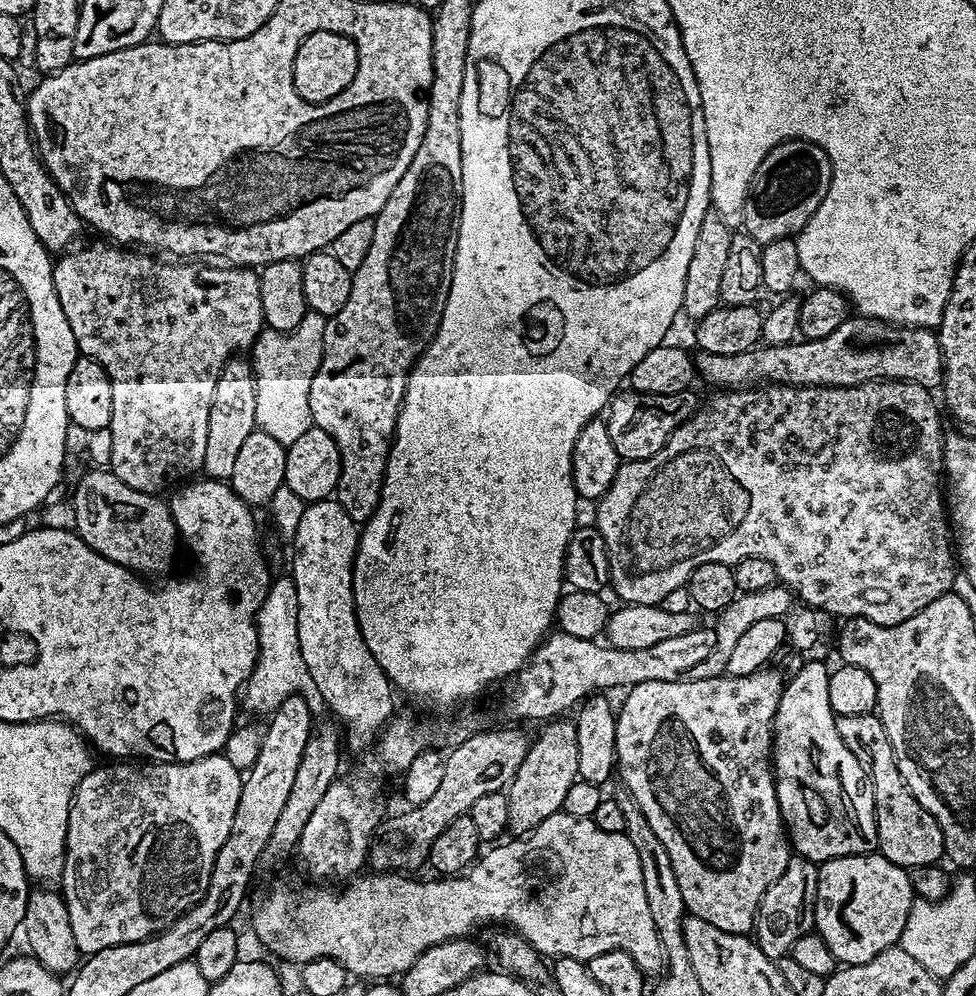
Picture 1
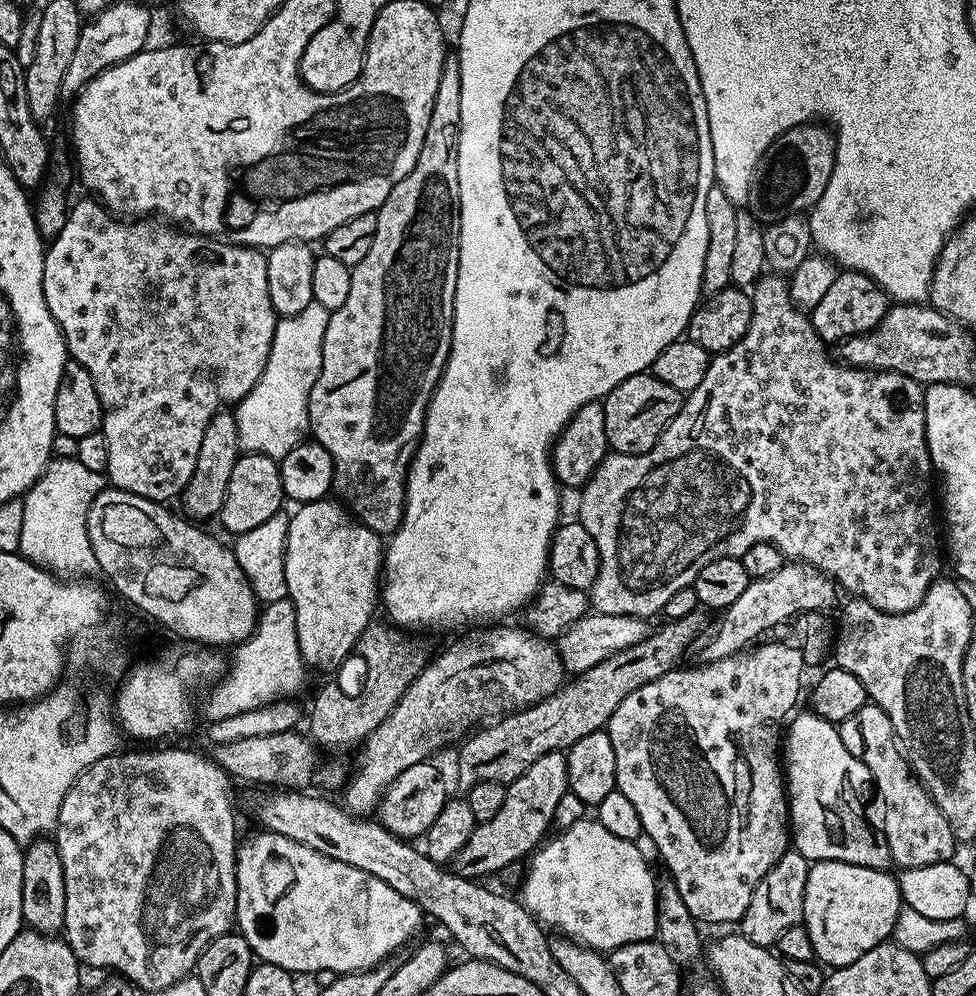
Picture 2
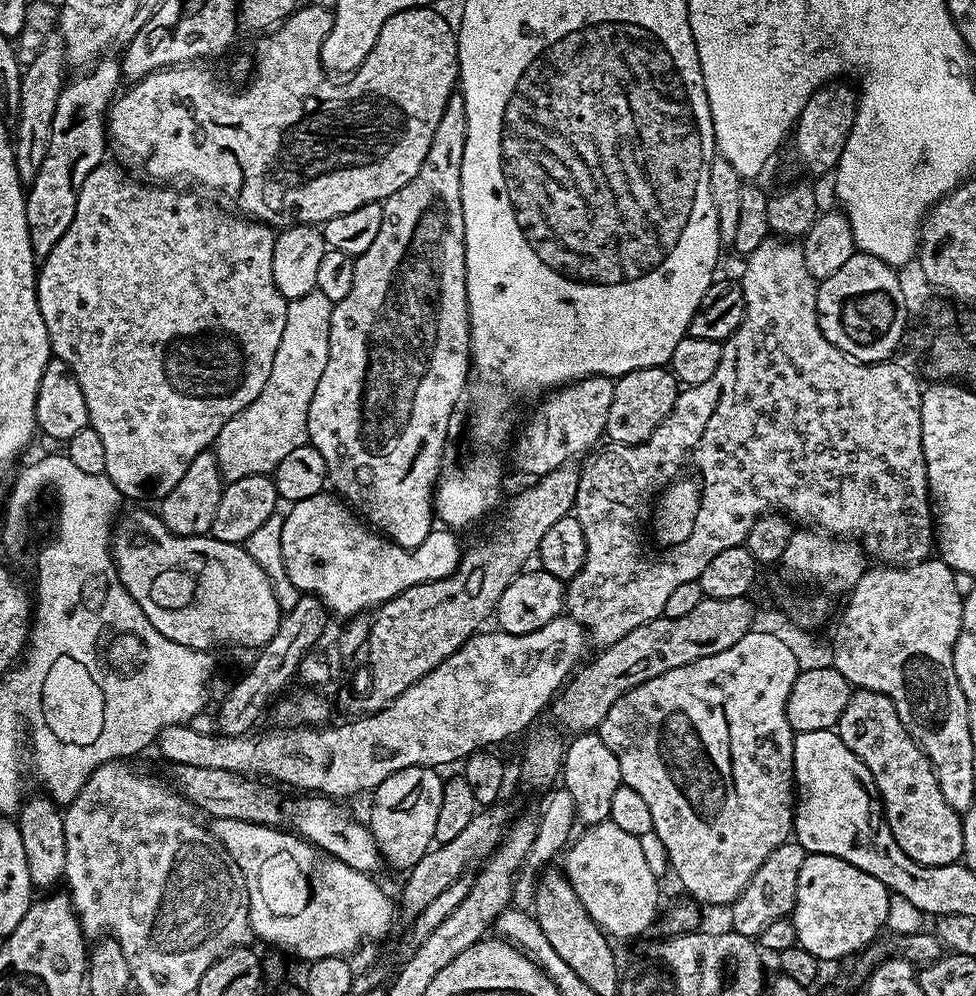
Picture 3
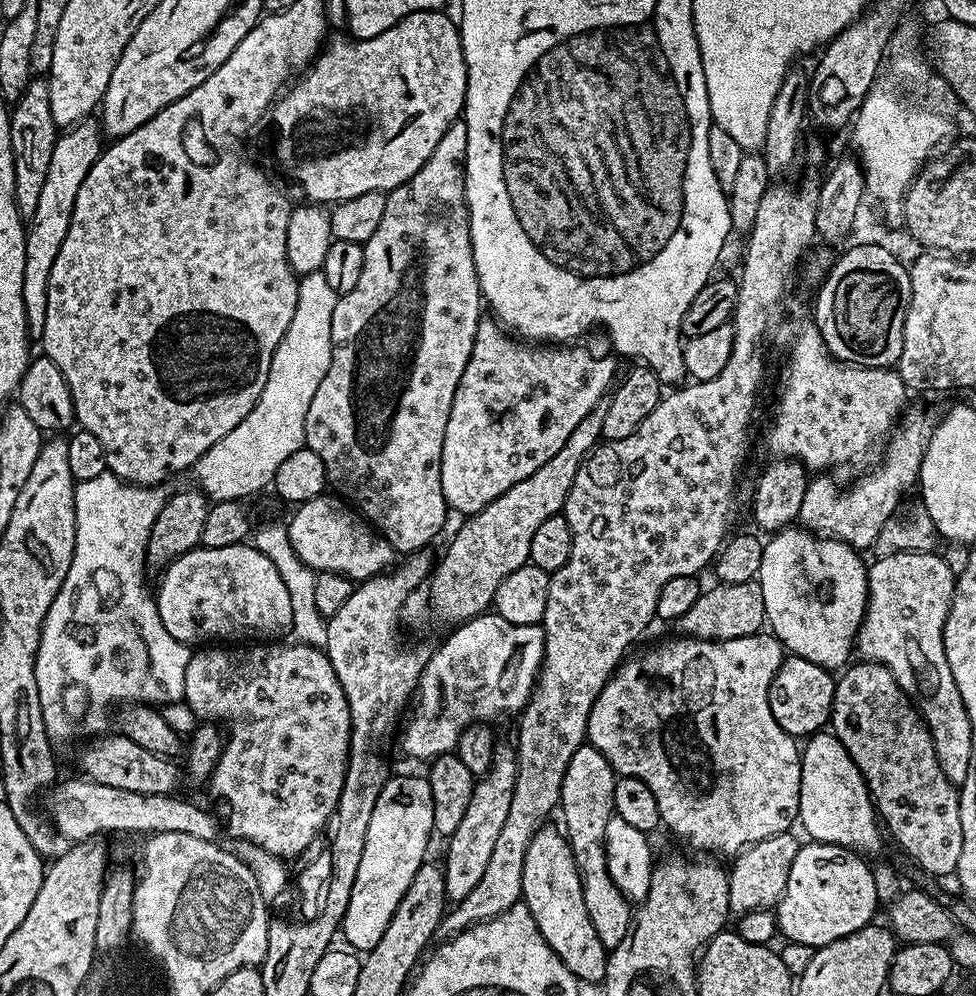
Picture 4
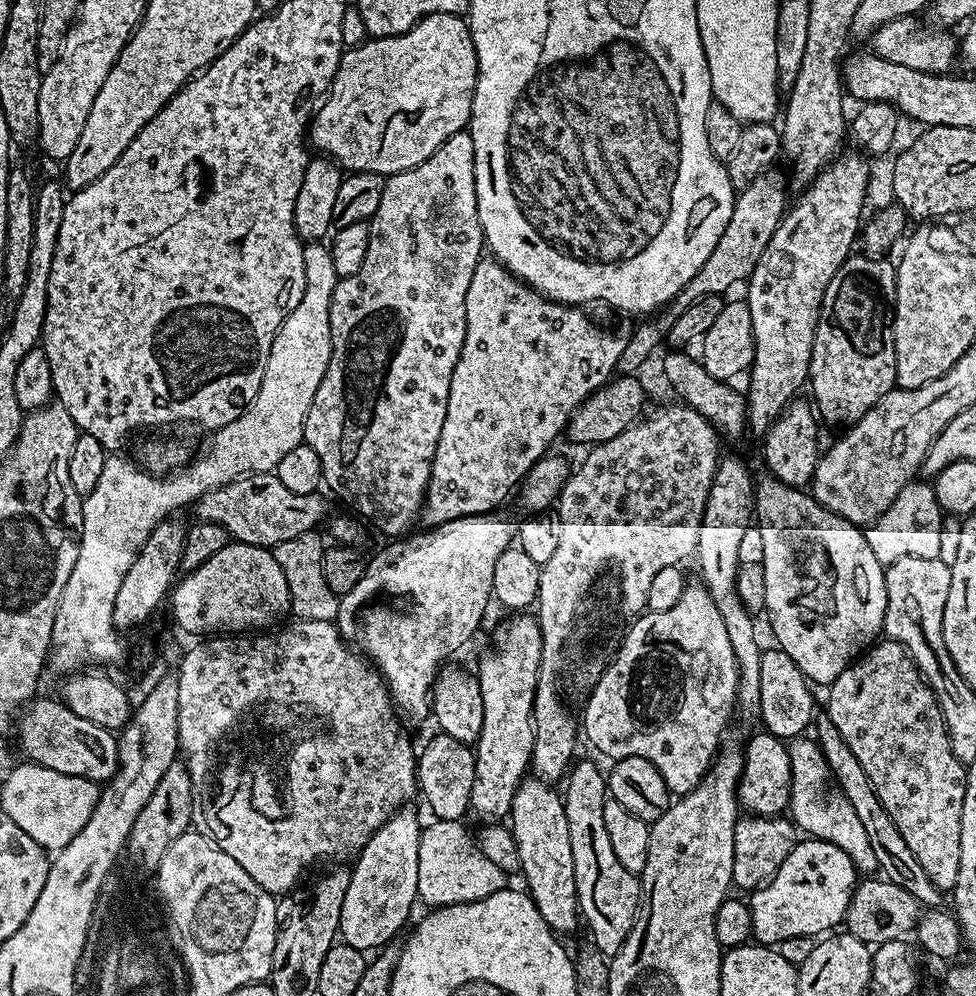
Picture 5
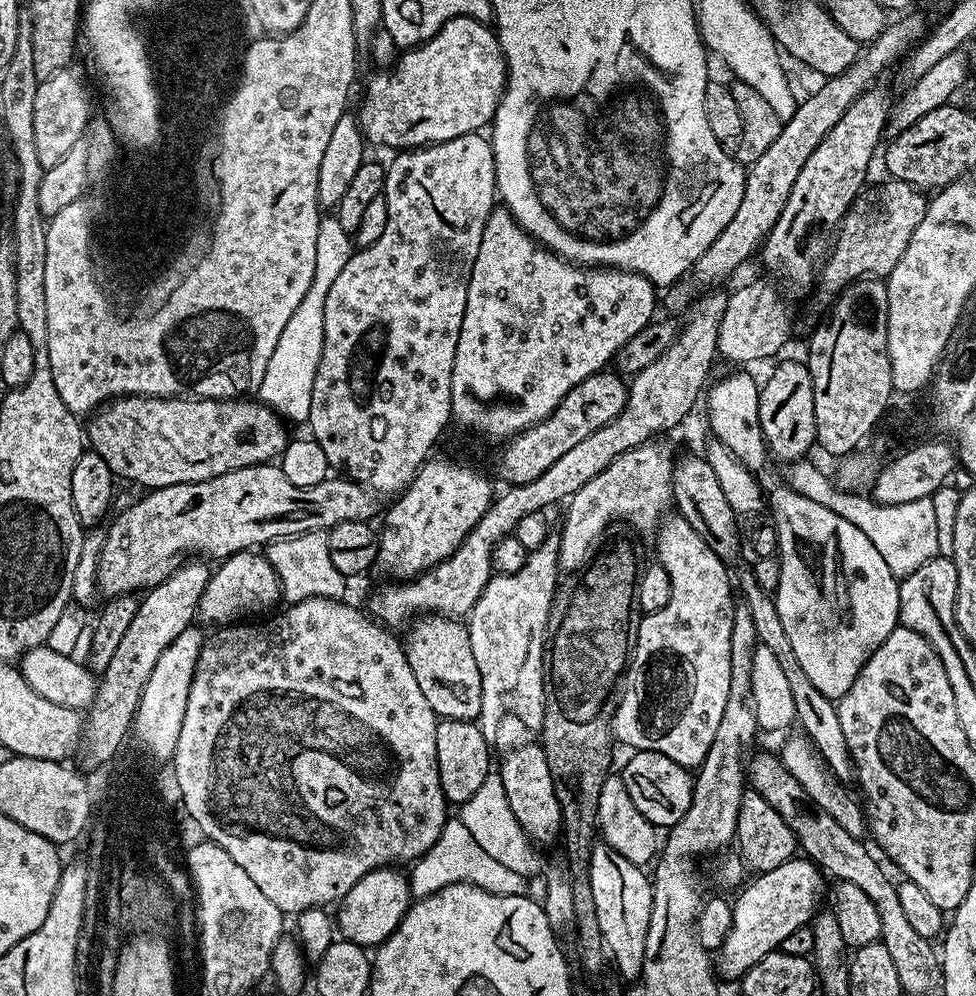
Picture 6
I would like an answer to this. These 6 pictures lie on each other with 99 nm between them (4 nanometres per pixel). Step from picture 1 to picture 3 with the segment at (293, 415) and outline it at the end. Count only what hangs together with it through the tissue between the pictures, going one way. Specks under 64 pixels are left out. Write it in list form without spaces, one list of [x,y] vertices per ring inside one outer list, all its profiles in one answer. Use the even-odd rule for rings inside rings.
[[[318,291],[288,301],[286,330],[282,330],[282,342],[278,342],[278,354],[274,354],[274,366],[270,366],[270,378],[266,378],[262,394],[258,394],[258,398],[254,398],[254,402],[250,402],[246,410],[234,414],[234,418],[230,418],[230,422],[226,422],[226,426],[222,426],[222,430],[216,436],[214,451],[220,475],[225,481],[275,473],[278,462],[282,462],[282,458],[286,458],[290,450],[298,450],[298,446],[309,443],[310,402],[314,398],[314,390],[318,390],[318,378],[322,378],[322,370],[326,370],[332,306],[332,300]]]

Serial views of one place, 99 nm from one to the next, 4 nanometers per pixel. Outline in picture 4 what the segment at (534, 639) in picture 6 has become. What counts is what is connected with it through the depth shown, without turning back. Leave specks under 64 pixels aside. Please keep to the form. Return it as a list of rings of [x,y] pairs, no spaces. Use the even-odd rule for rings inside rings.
[[[497,747],[490,770],[484,777],[475,781],[470,794],[470,806],[466,806],[466,815],[454,834],[447,837],[448,857],[442,860],[444,870],[444,894],[449,901],[459,902],[482,882],[482,874],[486,874],[486,866],[490,862],[490,854],[498,842],[498,834],[502,834],[502,825],[506,823],[506,814],[510,810],[510,798],[514,798],[514,782],[516,781],[516,754],[511,747]]]

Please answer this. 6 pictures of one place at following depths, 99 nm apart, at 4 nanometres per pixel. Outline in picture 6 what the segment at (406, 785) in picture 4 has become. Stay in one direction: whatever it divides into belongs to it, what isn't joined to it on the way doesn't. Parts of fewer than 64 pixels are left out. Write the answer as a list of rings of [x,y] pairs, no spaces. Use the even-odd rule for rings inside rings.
[[[387,867],[367,872],[339,901],[334,918],[343,939],[372,948],[382,944],[400,924],[412,897],[408,878],[396,871],[398,870]]]

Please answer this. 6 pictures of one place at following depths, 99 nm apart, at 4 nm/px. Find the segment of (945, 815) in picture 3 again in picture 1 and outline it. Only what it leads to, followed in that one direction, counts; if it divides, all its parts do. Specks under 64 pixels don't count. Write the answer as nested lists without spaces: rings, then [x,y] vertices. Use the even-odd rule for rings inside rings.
[[[867,712],[857,716],[837,716],[836,729],[842,742],[846,742],[850,754],[854,754],[854,758],[858,758],[858,762],[864,765],[868,779],[872,781],[876,799],[876,843],[879,855],[905,870],[939,865],[944,856],[942,830],[906,786],[896,765],[896,755],[890,746],[886,726],[882,726],[879,715]]]

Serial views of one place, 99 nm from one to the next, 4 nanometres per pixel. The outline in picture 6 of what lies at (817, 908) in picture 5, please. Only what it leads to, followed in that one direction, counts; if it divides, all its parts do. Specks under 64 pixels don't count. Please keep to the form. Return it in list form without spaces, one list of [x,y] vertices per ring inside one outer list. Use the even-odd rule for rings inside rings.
[[[807,858],[790,859],[782,866],[759,873],[752,879],[739,889],[740,897],[735,897],[730,934],[726,934],[724,944],[718,949],[718,972],[721,977],[743,977],[750,966],[757,964],[766,954],[777,951],[784,939],[807,925],[818,908],[816,895],[820,892],[822,873]]]

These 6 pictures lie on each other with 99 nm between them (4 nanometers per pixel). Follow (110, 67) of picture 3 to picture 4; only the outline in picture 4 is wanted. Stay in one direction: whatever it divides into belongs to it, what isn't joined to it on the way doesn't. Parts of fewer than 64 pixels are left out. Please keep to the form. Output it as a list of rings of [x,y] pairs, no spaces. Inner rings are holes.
[[[94,118],[83,120],[63,131],[56,139],[53,157],[50,158],[49,173],[38,197],[38,210],[34,210],[31,220],[27,221],[24,233],[26,246],[26,266],[22,270],[22,306],[26,306],[28,335],[40,338],[46,326],[46,294],[50,290],[50,270],[54,258],[66,242],[66,230],[70,230],[70,218],[74,214],[74,202],[90,166],[100,157],[104,149],[104,132],[101,123]]]

